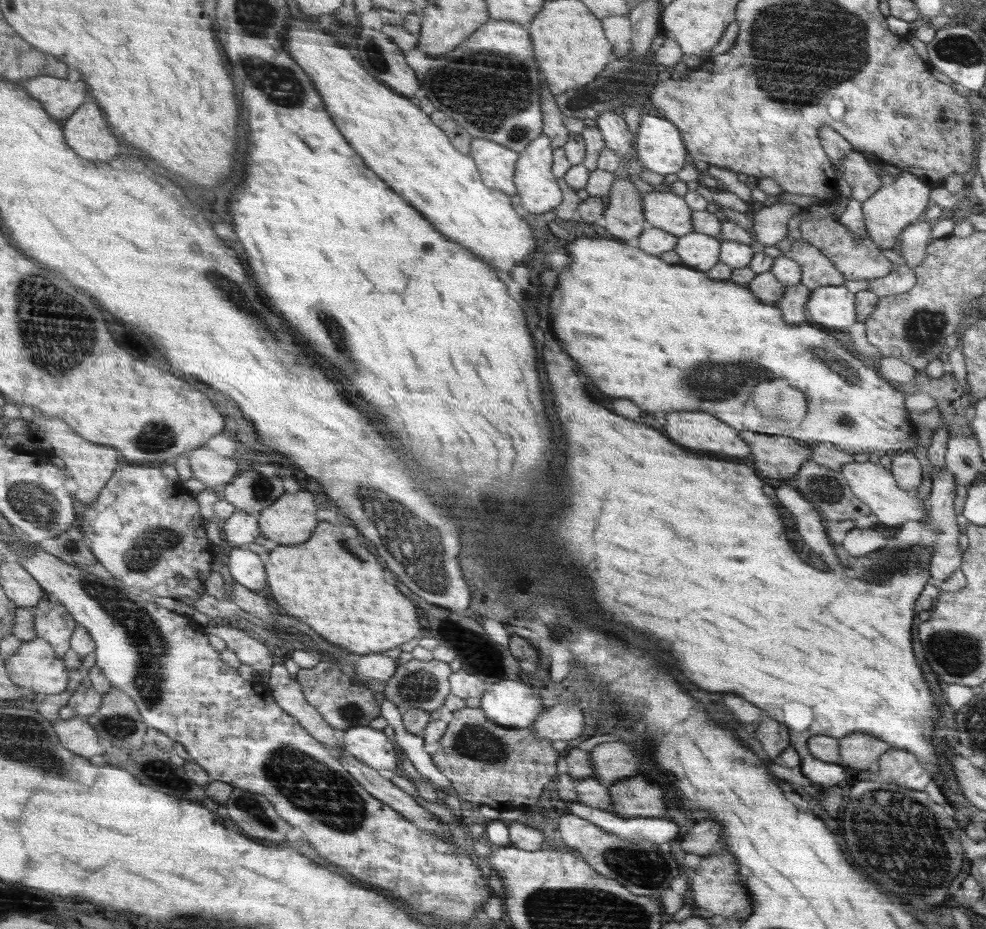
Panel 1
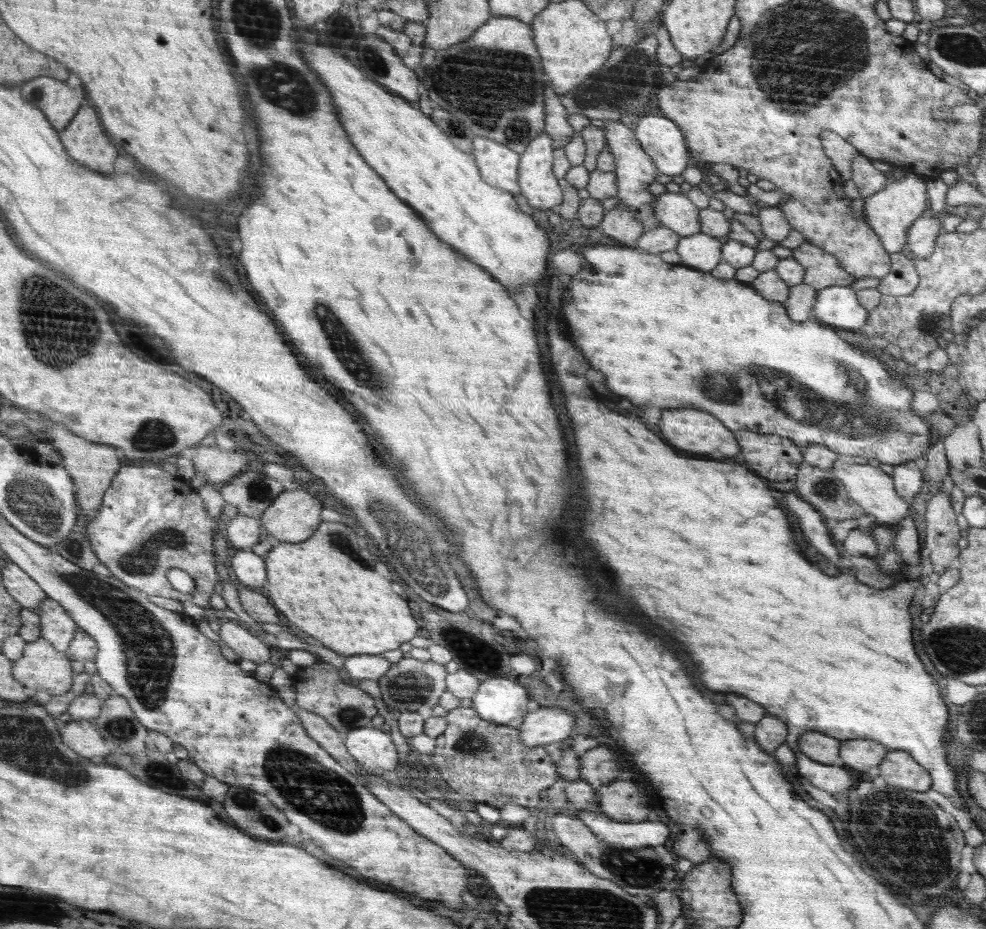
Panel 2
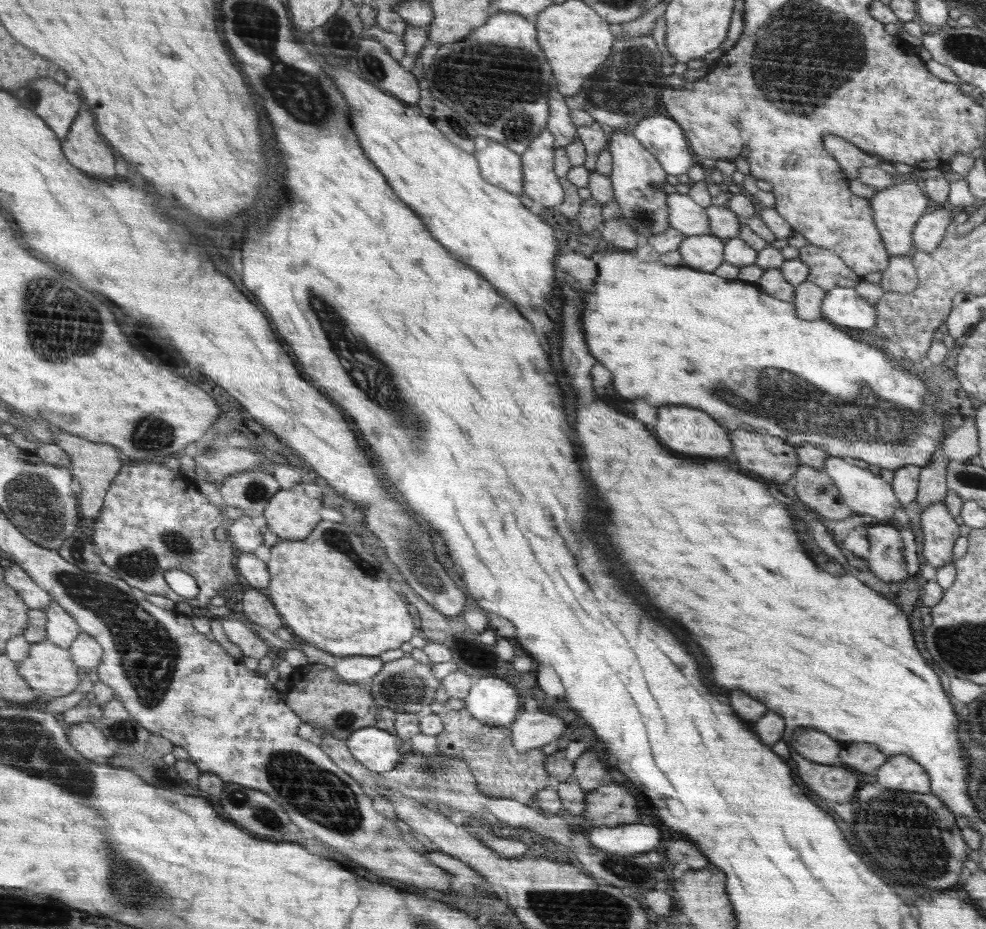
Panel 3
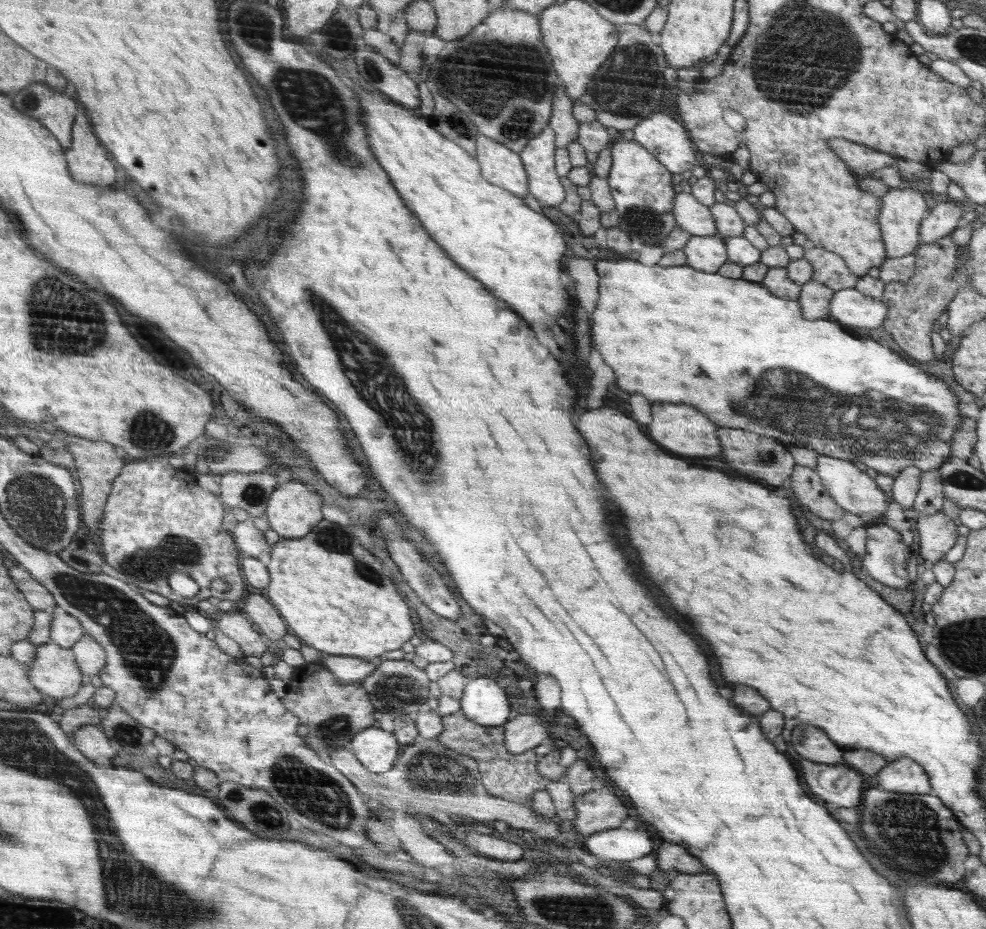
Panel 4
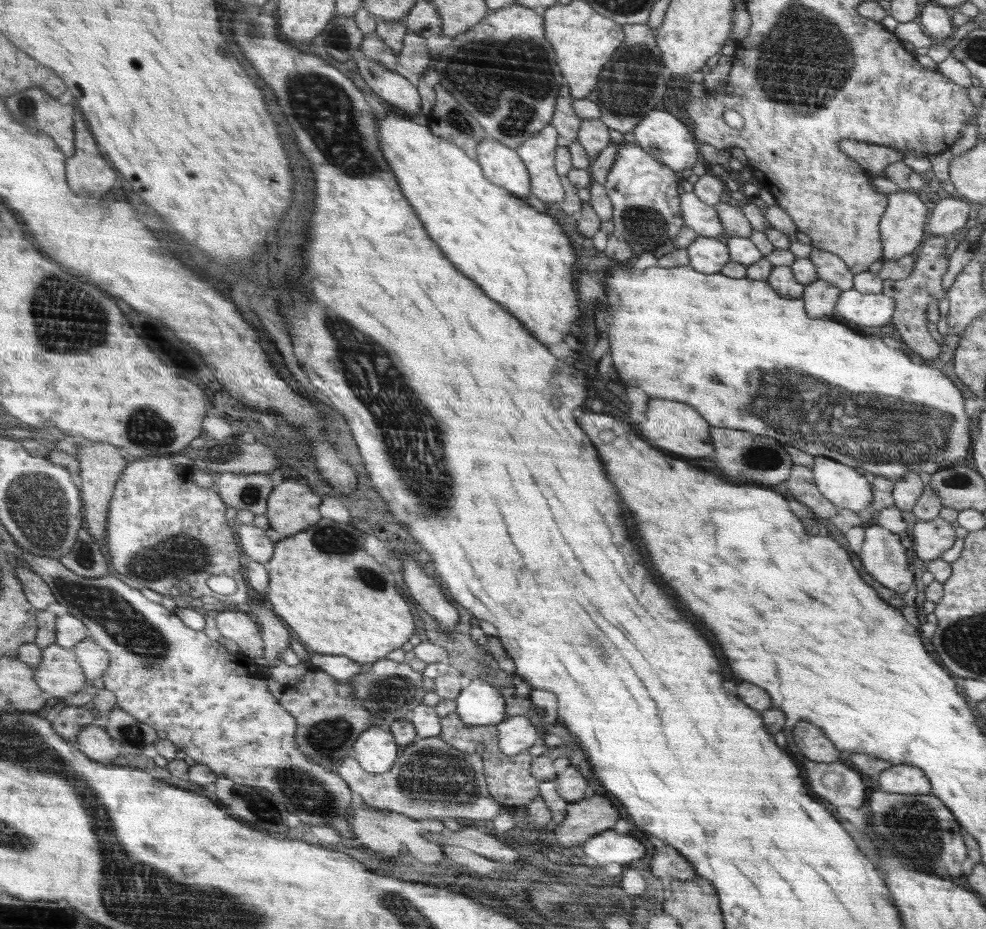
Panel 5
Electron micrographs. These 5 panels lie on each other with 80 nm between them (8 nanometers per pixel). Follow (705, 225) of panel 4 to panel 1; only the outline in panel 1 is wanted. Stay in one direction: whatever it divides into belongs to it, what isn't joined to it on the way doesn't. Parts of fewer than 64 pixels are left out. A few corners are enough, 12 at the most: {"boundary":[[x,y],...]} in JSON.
{"boundary":[[644,191],[647,226],[676,237],[694,232],[682,196]]}

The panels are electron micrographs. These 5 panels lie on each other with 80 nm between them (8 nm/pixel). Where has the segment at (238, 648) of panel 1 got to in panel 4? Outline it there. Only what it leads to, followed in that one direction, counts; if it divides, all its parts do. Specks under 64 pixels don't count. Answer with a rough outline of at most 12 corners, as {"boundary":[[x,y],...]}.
{"boundary":[[239,609],[217,622],[224,635],[239,644],[244,658],[267,651],[262,636]]}

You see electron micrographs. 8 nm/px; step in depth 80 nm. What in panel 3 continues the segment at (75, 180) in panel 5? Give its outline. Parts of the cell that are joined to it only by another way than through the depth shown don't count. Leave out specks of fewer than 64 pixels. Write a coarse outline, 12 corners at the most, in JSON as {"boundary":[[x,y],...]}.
{"boundary":[[82,109],[63,147],[91,177],[116,182],[116,154]]}

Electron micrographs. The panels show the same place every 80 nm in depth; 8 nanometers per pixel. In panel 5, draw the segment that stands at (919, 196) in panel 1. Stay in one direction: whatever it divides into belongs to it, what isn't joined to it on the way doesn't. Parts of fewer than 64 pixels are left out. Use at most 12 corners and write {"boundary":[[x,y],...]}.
{"boundary":[[909,189],[887,196],[883,260],[919,248],[928,208]]}

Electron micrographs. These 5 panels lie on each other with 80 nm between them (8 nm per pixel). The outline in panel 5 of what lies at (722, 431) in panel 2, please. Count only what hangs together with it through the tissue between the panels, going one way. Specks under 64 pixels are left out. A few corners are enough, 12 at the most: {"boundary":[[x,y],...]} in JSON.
{"boundary":[[650,400],[642,434],[682,456],[715,451],[692,406]]}

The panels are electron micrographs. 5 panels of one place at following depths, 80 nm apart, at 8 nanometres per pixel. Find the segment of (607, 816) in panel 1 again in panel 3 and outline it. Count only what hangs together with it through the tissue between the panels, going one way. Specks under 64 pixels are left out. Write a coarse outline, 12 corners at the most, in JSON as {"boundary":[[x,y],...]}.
{"boundary":[[598,825],[590,842],[614,856],[648,853],[660,828]]}

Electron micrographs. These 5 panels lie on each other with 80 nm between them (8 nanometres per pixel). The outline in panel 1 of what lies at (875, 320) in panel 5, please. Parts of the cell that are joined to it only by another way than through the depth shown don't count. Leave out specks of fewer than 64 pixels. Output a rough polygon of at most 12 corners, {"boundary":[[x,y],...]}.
{"boundary":[[844,284],[813,289],[807,320],[829,328],[857,321]]}

